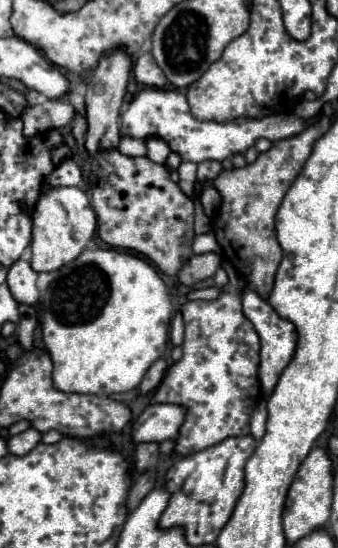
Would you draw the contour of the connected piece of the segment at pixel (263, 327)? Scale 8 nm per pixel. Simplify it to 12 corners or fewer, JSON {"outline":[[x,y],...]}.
{"outline":[[250,286],[242,312],[260,336],[258,378],[274,390],[294,356],[296,328]]}

